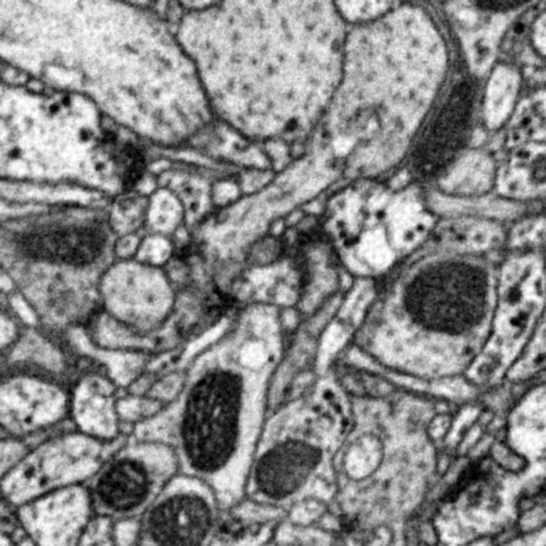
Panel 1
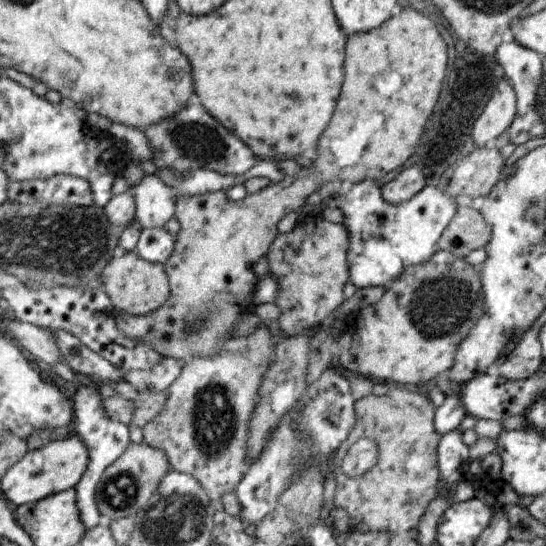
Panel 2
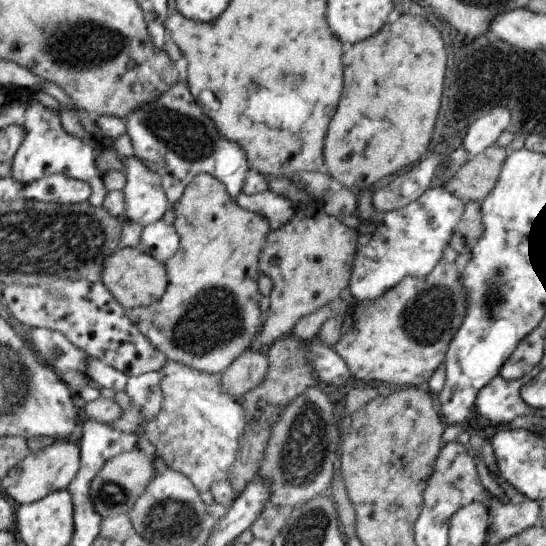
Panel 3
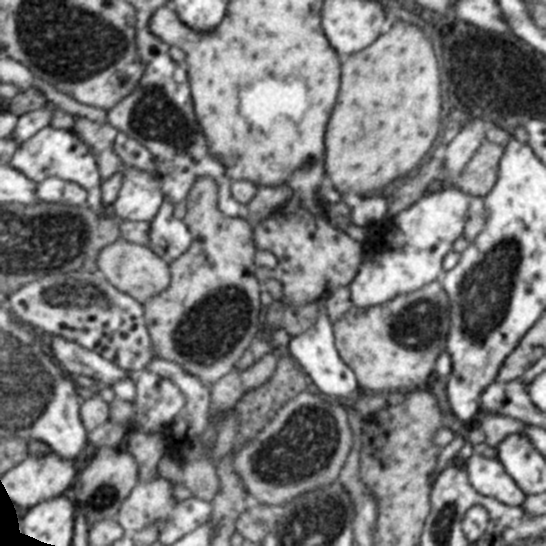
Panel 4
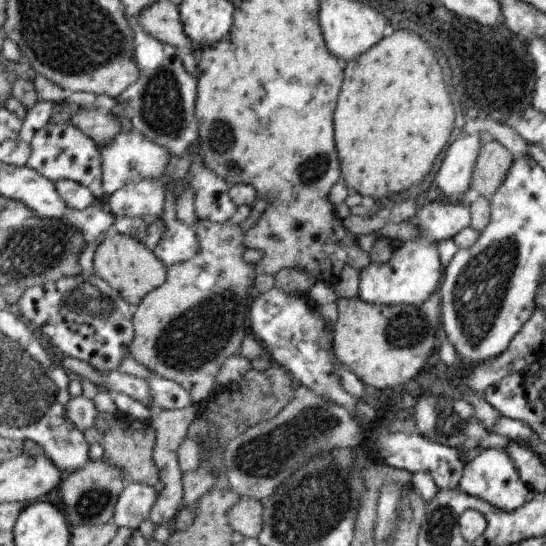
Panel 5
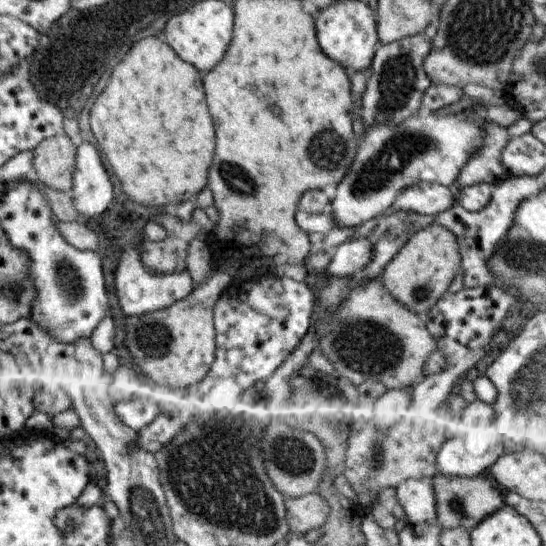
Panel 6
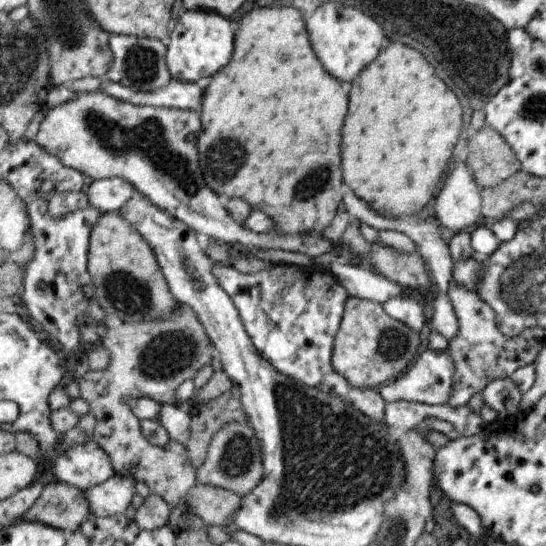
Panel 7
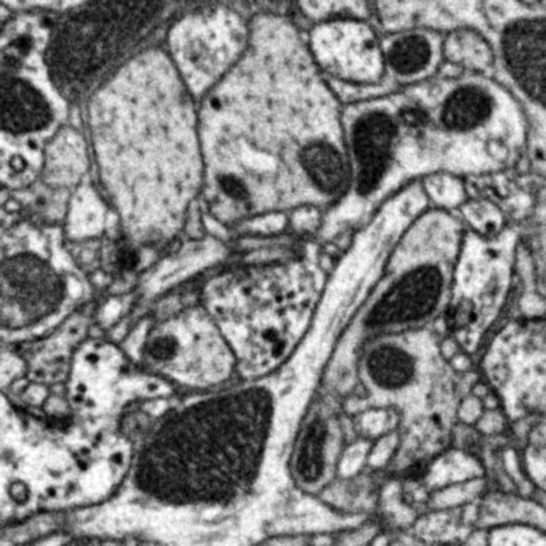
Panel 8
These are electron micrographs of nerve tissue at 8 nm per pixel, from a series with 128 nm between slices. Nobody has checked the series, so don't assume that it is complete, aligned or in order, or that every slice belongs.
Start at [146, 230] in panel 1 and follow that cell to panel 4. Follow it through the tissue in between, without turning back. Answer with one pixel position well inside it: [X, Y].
[142, 195]

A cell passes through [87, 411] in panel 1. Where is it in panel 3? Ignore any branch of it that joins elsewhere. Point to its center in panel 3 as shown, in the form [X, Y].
[99, 443]

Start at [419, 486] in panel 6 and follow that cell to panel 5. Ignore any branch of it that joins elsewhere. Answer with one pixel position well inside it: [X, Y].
[138, 500]

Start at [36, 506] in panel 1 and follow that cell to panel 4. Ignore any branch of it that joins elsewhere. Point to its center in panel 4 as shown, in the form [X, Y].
[48, 530]

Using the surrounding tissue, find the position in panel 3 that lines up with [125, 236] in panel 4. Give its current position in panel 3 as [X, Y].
[126, 236]

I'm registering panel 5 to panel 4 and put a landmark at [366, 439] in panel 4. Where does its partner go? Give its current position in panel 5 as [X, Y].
[362, 435]

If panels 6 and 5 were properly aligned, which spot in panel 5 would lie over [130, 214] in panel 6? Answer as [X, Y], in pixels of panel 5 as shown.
[420, 213]

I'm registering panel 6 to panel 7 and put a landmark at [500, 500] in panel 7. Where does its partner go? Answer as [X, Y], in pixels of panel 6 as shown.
[40, 499]

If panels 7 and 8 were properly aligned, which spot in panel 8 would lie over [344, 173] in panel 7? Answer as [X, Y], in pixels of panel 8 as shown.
[202, 176]

